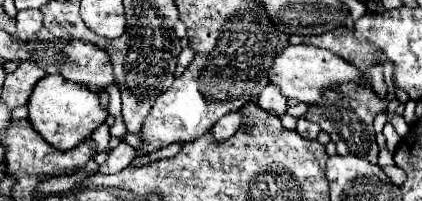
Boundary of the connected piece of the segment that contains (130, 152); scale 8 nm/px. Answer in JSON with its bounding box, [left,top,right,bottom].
[98,142,138,174]

